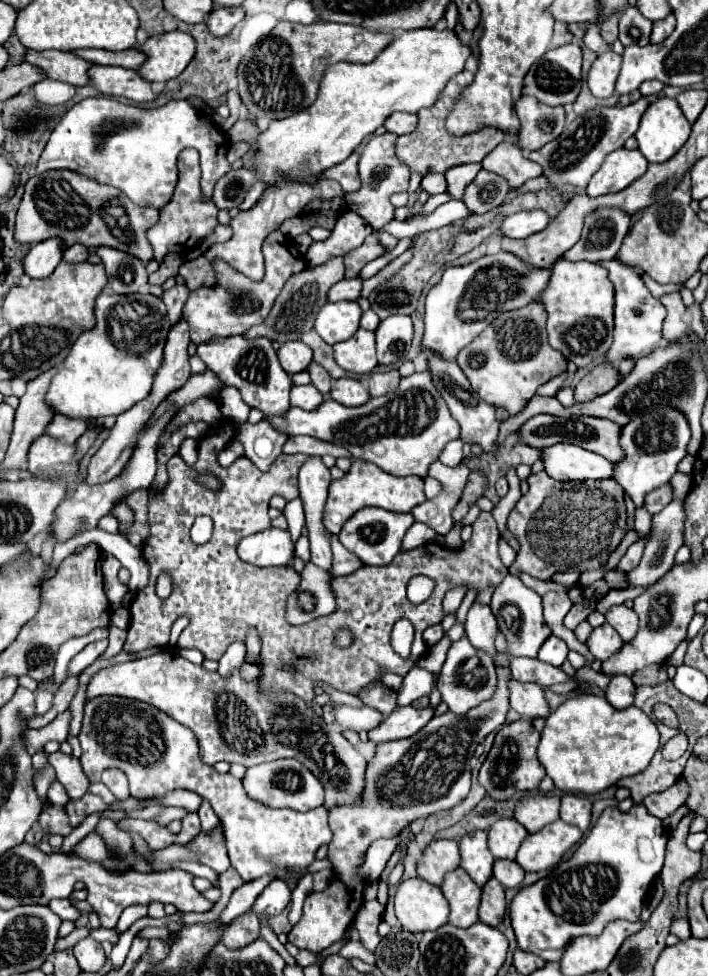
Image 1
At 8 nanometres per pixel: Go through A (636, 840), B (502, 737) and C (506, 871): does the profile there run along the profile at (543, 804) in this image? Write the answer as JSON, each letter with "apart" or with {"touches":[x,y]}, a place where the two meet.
{"A":"apart","B":{"touches":[528,793]},"C":"apart"}

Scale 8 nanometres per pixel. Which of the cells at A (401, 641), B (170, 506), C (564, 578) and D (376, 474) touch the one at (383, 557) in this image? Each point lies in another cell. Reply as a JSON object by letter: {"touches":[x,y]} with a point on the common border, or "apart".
{"A":"apart","B":{"touches":[382,565]},"C":"apart","D":{"touches":[371,506]}}

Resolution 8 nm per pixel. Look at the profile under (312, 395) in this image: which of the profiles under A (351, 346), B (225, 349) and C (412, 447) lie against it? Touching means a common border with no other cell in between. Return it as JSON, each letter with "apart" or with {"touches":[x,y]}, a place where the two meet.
{"A":"apart","B":{"touches":[288,395]},"C":{"touches":[307,409]}}

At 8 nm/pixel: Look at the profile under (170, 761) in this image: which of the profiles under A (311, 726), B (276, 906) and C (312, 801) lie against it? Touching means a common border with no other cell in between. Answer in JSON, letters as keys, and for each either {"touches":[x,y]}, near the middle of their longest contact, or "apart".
{"A":{"touches":[166,714]},"B":{"touches":[285,883]},"C":{"touches":[274,807]}}

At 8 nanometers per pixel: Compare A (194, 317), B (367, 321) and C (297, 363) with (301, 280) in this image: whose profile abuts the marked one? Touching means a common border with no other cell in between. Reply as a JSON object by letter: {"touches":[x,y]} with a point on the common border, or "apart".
{"A":{"touches":[274,301]},"B":"apart","C":{"touches":[291,340]}}

